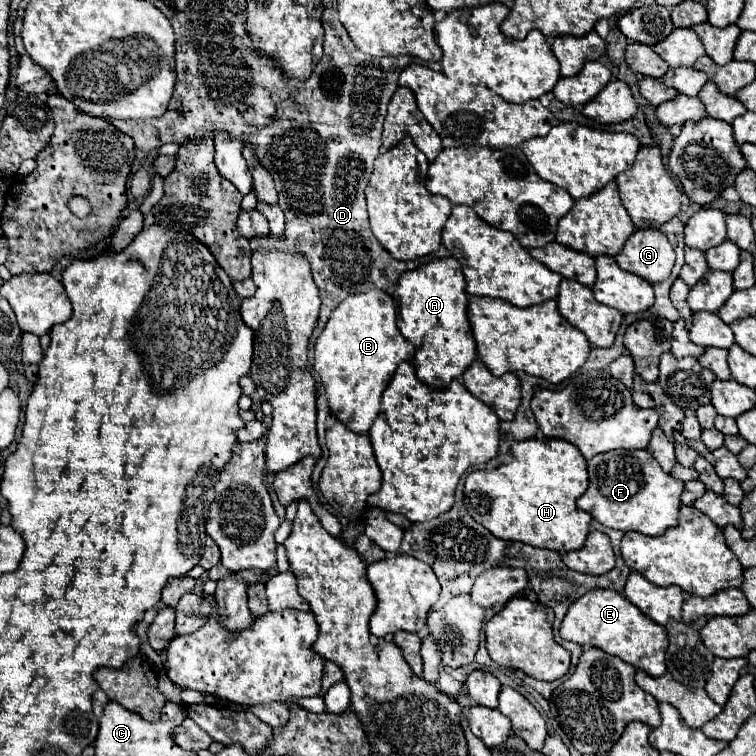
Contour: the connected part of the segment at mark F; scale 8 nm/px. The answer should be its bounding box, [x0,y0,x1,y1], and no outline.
[576,450,684,536]

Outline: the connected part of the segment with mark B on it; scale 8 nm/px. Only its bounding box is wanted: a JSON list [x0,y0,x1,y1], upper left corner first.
[314,290,414,434]

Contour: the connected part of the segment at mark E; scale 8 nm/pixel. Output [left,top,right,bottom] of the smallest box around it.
[560,590,668,678]

